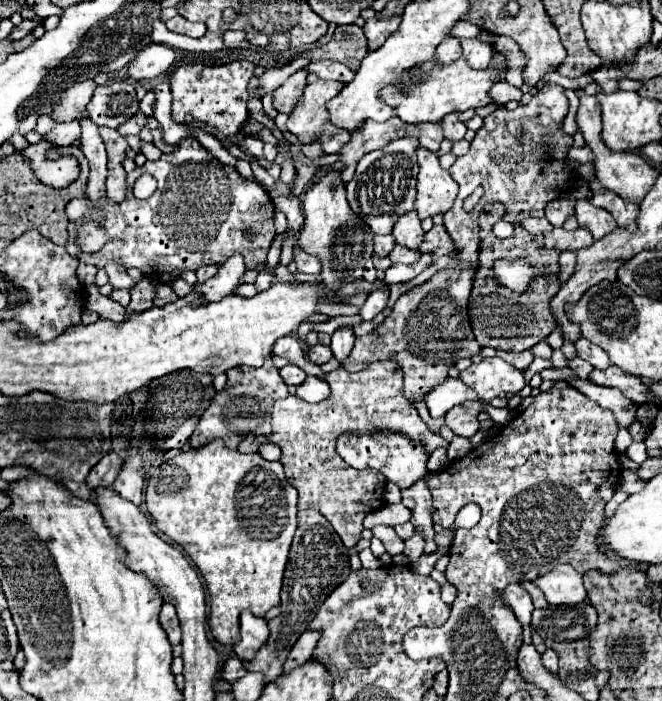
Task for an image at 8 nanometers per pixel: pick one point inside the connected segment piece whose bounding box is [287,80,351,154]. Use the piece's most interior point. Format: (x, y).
(309, 120)

